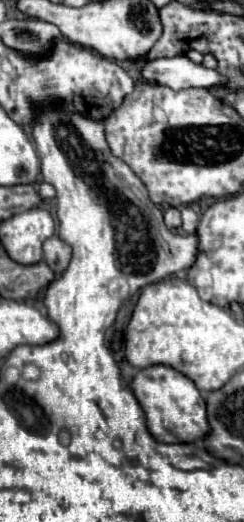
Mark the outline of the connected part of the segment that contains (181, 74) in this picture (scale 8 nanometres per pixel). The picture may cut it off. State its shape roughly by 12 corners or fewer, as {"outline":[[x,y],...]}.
{"outline":[[187,56],[149,60],[147,82],[173,90],[209,88],[225,82],[215,70]]}

